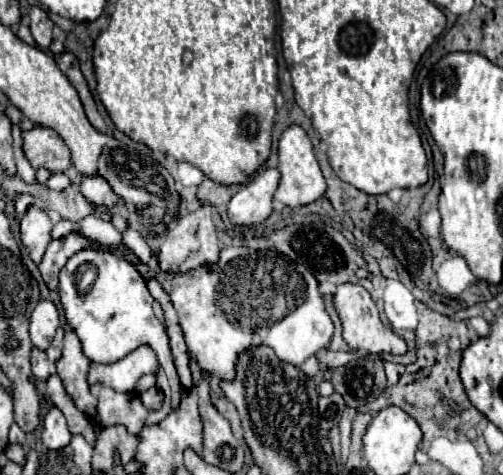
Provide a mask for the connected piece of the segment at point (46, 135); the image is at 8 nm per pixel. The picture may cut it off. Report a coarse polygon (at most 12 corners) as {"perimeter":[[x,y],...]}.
{"perimeter":[[45,126],[23,132],[23,150],[33,168],[65,172],[71,152]]}

